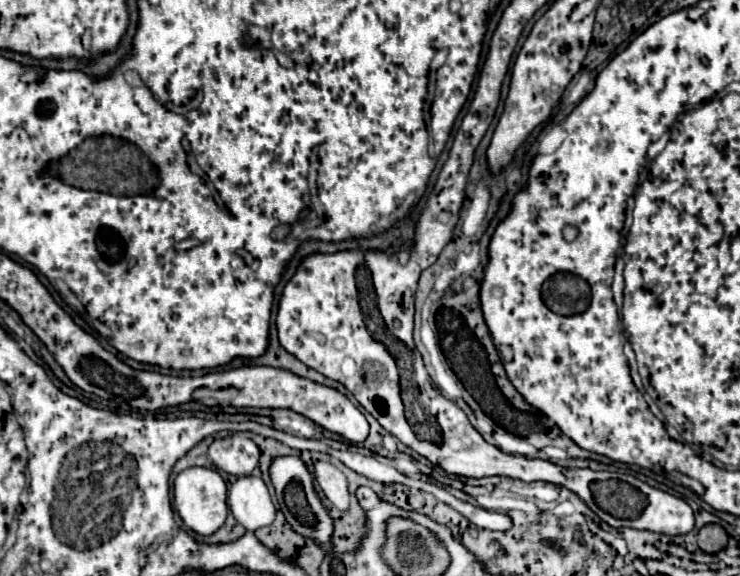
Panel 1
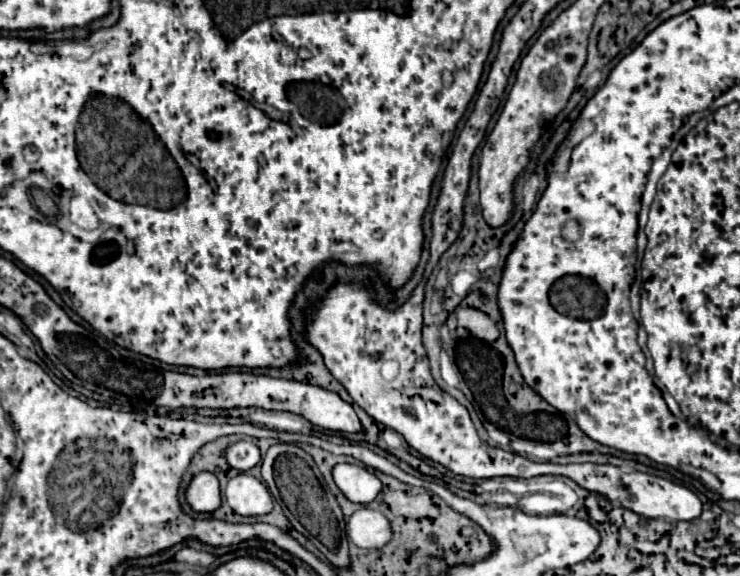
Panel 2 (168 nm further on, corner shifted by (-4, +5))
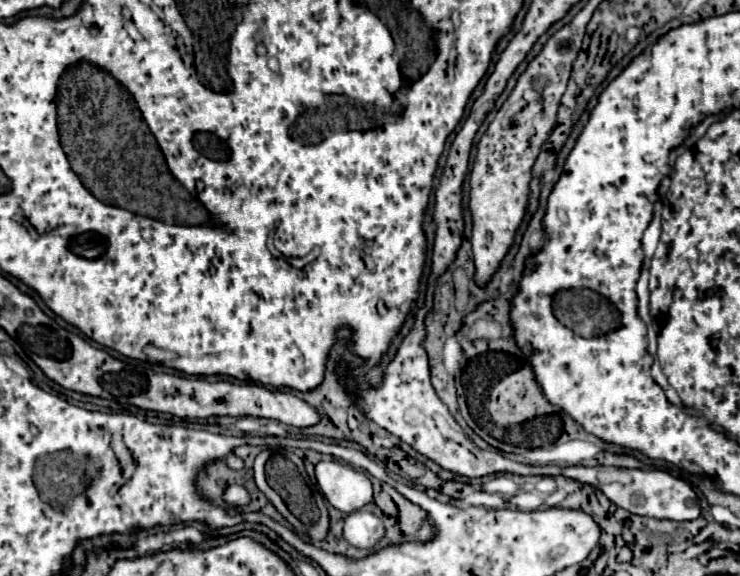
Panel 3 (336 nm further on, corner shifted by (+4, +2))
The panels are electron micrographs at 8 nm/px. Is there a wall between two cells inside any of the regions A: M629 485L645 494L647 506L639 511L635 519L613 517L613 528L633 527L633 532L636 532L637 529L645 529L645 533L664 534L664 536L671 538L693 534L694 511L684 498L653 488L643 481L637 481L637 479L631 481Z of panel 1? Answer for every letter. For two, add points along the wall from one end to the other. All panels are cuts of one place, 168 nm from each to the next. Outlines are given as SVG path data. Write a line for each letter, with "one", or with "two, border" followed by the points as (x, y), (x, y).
A: one

